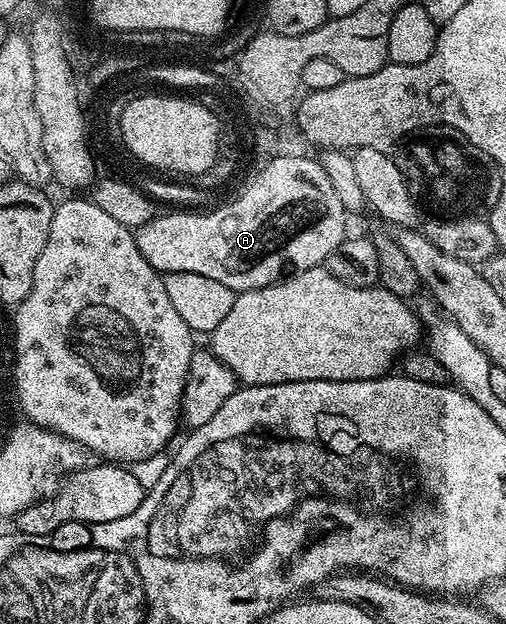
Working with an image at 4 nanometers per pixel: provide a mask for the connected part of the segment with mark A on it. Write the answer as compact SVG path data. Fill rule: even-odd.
M280 159L279 162L272 163L272 166L268 167L263 175L260 175L252 190L243 191L237 199L230 199L227 204L216 205L212 209L213 211L200 212L192 211L196 209L172 209L169 210L172 211L169 215L156 214L153 219L146 221L146 225L135 228L134 234L138 245L138 253L142 253L142 257L146 257L146 261L150 261L150 265L161 273L202 273L202 277L211 277L213 281L219 281L222 285L226 285L232 291L239 293L269 287L279 283L289 273L309 271L312 267L321 266L334 252L340 250L340 243L346 238L346 231L344 231L346 212L338 193L330 183L330 177L327 176L326 171L320 172L319 167L315 167L312 163L304 162L301 159Z

